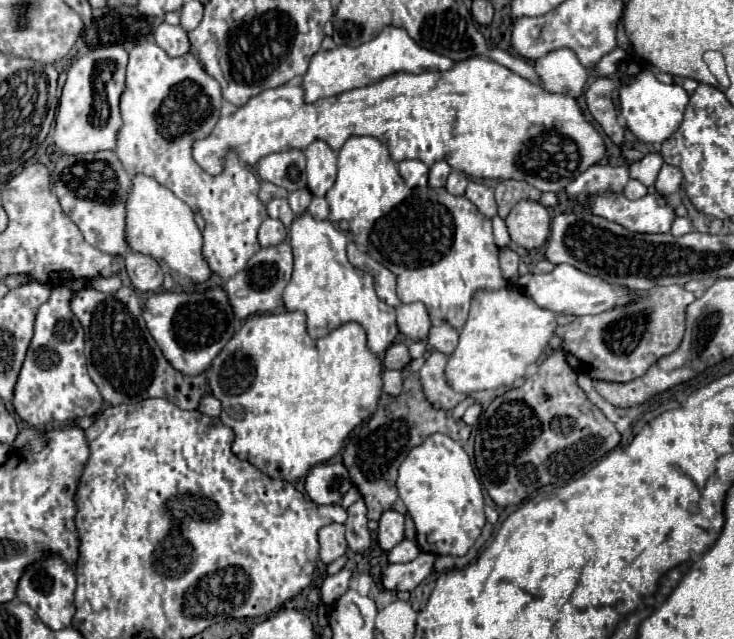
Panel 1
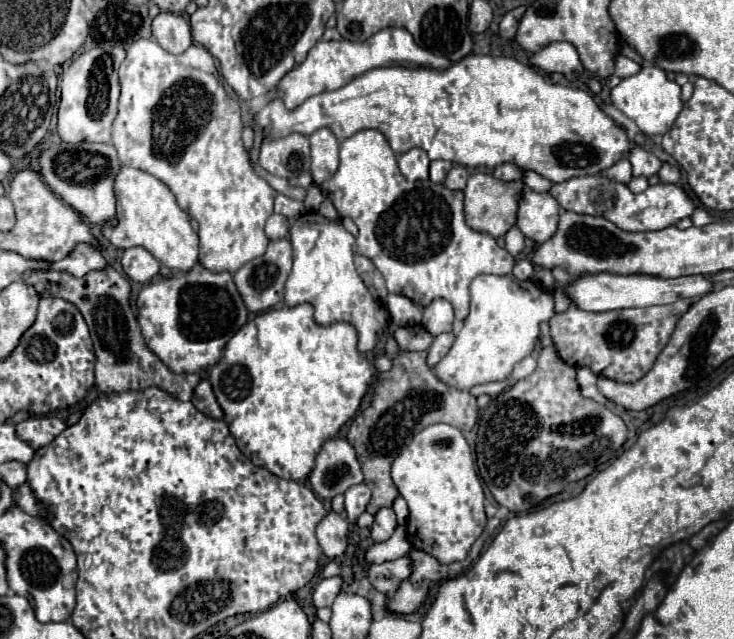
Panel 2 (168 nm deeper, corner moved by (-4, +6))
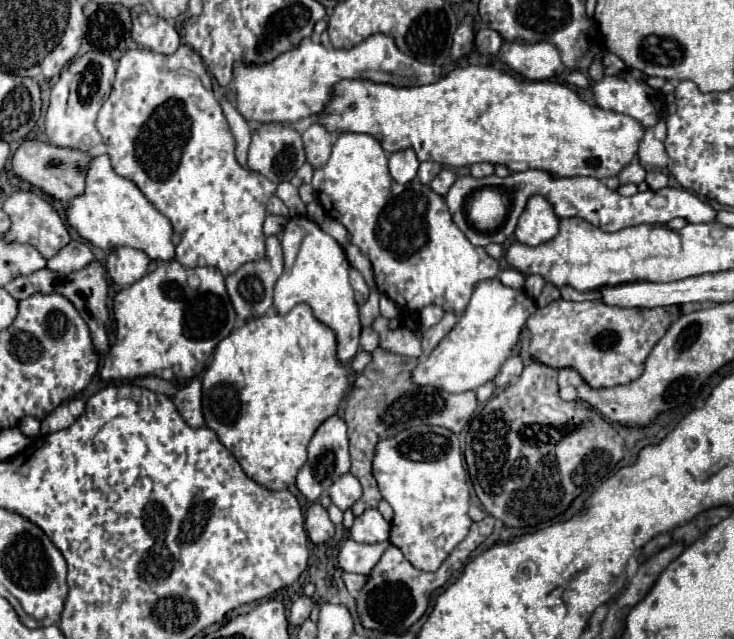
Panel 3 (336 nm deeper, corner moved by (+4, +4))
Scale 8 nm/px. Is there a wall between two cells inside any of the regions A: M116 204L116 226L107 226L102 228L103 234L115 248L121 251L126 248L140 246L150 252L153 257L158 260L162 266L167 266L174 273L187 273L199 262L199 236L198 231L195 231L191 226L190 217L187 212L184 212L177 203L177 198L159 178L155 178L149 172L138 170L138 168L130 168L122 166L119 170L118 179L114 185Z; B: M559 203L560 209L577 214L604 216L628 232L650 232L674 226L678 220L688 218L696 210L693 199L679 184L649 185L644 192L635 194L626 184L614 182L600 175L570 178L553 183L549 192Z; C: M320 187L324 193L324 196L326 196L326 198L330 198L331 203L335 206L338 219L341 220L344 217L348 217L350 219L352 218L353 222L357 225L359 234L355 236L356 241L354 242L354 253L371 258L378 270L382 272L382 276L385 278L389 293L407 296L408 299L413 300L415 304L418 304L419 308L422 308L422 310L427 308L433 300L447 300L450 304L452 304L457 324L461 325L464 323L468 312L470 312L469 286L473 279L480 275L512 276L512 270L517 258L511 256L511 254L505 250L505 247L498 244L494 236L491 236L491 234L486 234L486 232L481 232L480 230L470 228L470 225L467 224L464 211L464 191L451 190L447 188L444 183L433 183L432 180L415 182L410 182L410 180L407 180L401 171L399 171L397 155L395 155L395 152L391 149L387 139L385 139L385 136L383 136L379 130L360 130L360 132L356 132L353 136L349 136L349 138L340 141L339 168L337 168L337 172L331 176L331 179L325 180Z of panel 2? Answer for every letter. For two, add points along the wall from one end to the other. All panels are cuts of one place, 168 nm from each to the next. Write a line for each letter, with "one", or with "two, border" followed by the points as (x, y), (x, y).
A: one
B: one
C: one

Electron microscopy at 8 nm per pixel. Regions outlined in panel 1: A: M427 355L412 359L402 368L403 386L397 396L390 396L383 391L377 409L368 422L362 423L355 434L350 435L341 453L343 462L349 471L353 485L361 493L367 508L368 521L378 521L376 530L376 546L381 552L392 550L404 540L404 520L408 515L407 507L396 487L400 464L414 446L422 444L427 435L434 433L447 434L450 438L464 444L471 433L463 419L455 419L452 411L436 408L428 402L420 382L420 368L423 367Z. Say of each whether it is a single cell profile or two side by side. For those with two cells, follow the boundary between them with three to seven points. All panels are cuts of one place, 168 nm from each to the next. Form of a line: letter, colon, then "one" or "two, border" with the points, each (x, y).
A: two, border (405, 515), (390, 509), (386, 510), (378, 518), (378, 521)

